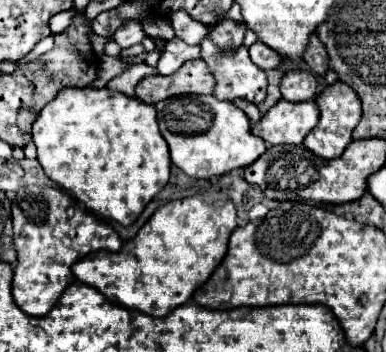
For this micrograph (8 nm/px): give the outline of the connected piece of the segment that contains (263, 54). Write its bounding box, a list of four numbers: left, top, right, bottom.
[250,40,280,70]

